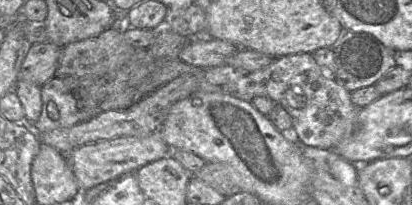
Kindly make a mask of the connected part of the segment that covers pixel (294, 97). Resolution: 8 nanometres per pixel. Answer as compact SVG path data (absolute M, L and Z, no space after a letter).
M299 53L275 58L271 64L262 69L245 74L238 82L233 96L251 102L254 97L270 98L280 104L292 118L292 134L295 140L320 149L333 150L337 144L350 137L356 129L359 108L350 98L350 92L334 79L328 79L320 66L315 62L313 54Z

